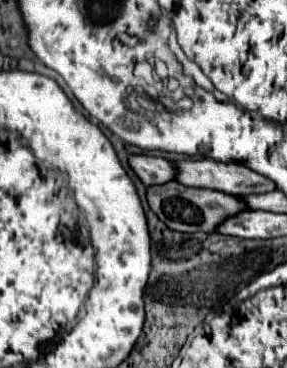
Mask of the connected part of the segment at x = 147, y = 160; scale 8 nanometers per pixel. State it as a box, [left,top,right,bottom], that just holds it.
[130,156,176,186]

